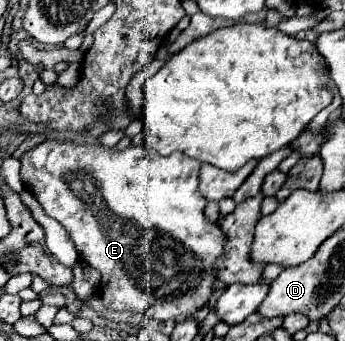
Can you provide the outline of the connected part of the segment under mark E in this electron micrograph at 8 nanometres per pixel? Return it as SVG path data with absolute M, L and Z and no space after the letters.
M45 140L25 152L19 162L23 186L37 198L43 212L67 230L79 258L101 272L101 300L107 308L135 310L157 320L183 320L211 298L215 262L223 254L225 234L203 214L207 200L199 192L201 162L181 152L161 156L135 144L119 152L101 144L61 140Z

